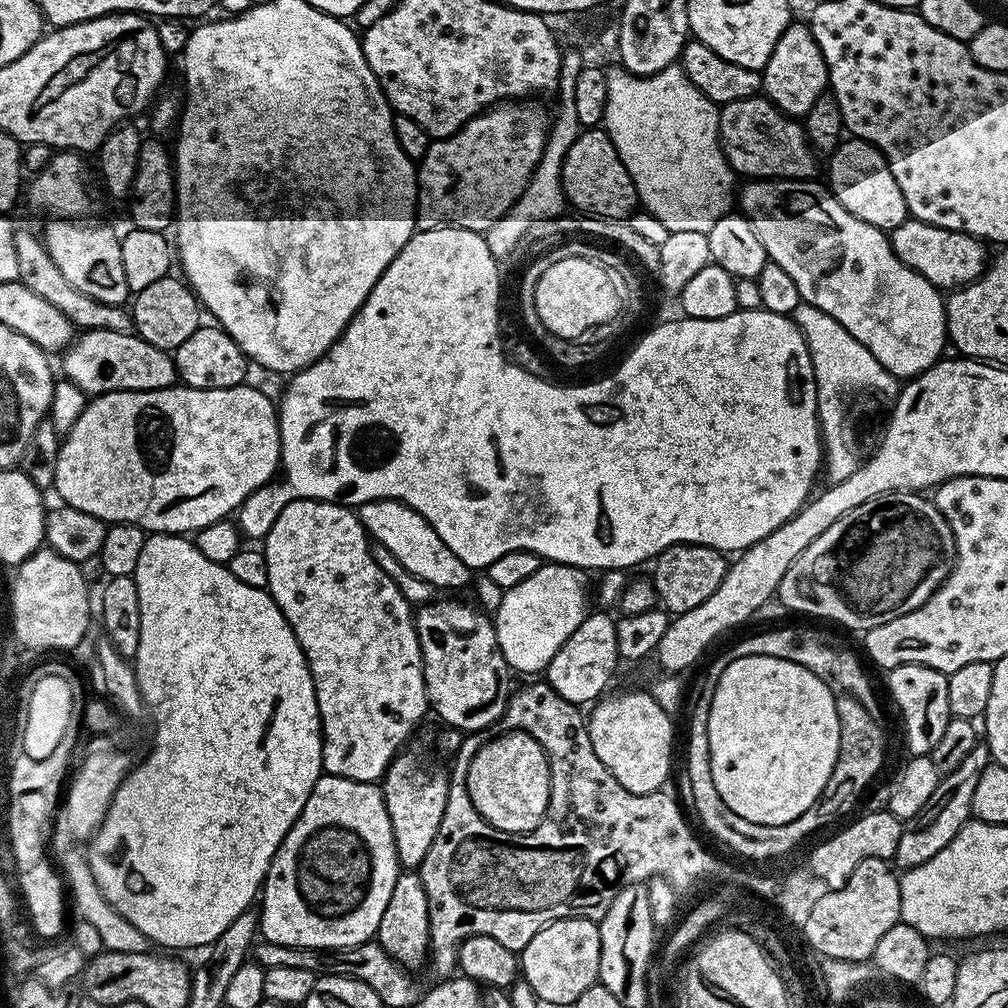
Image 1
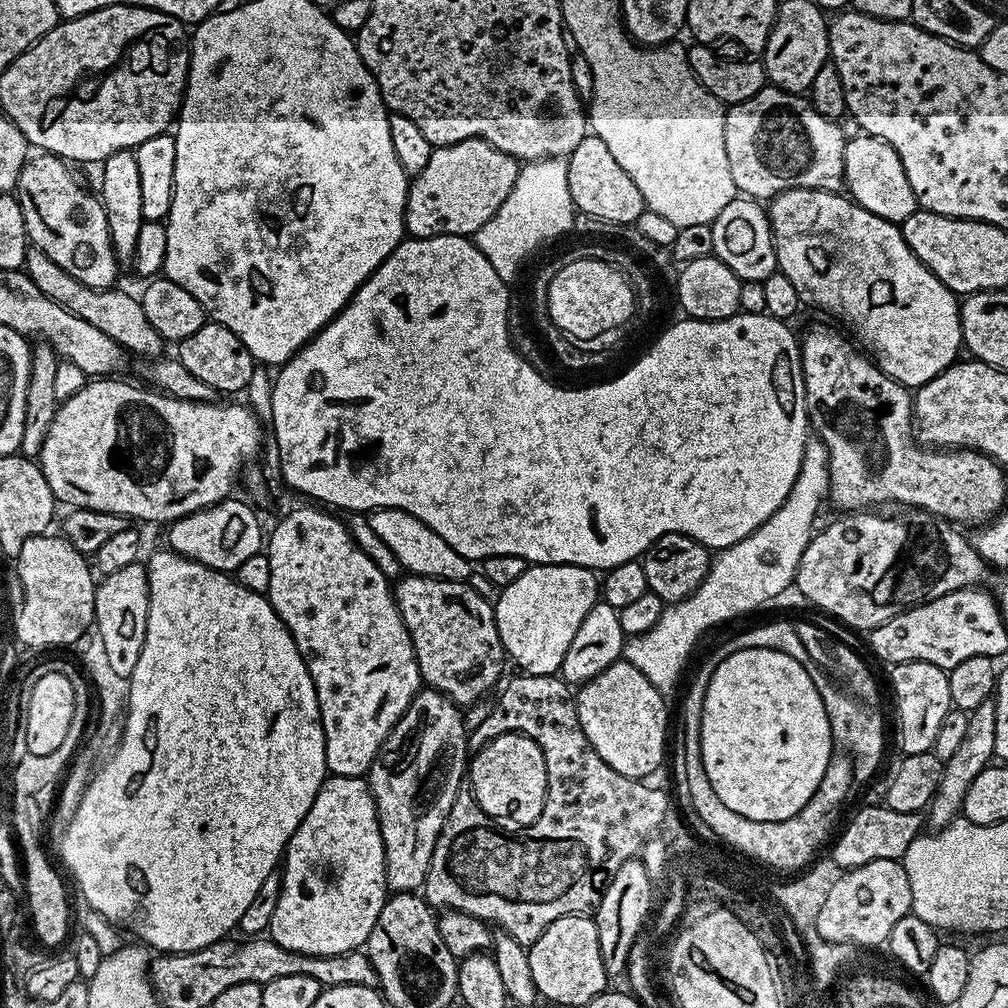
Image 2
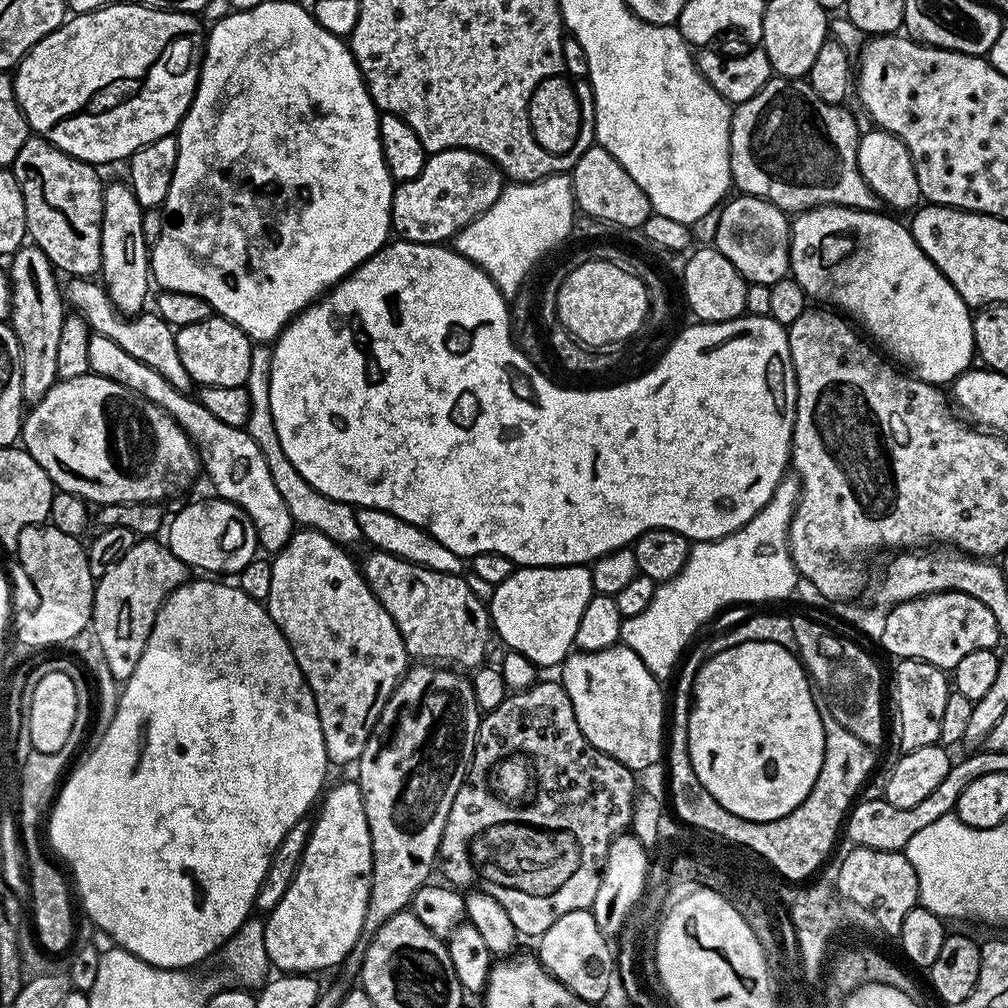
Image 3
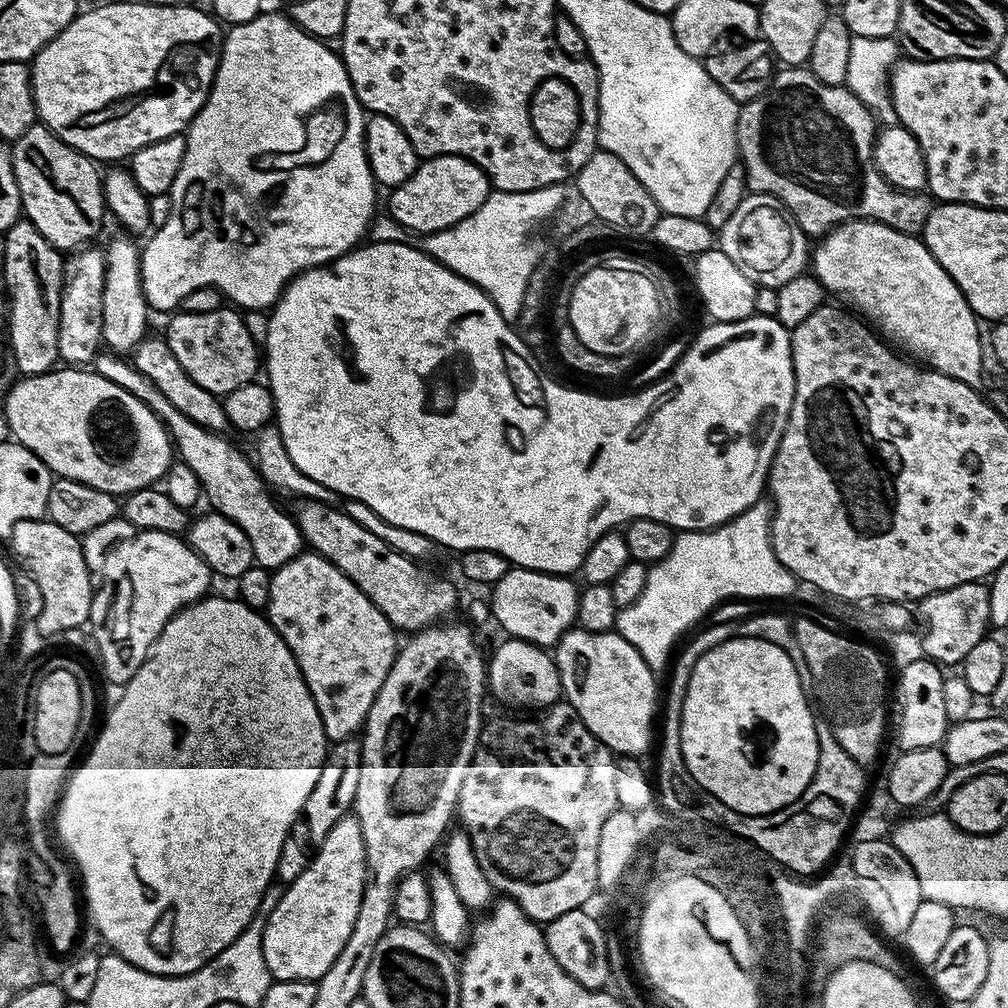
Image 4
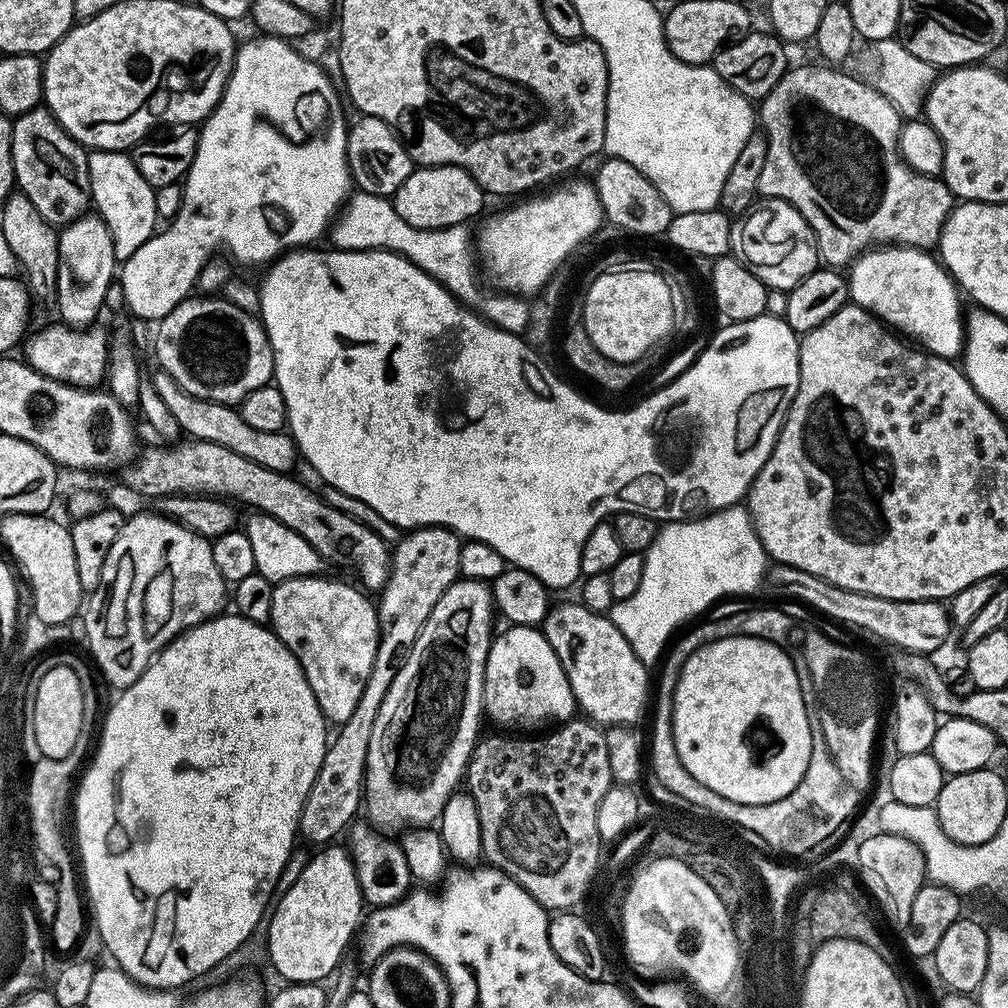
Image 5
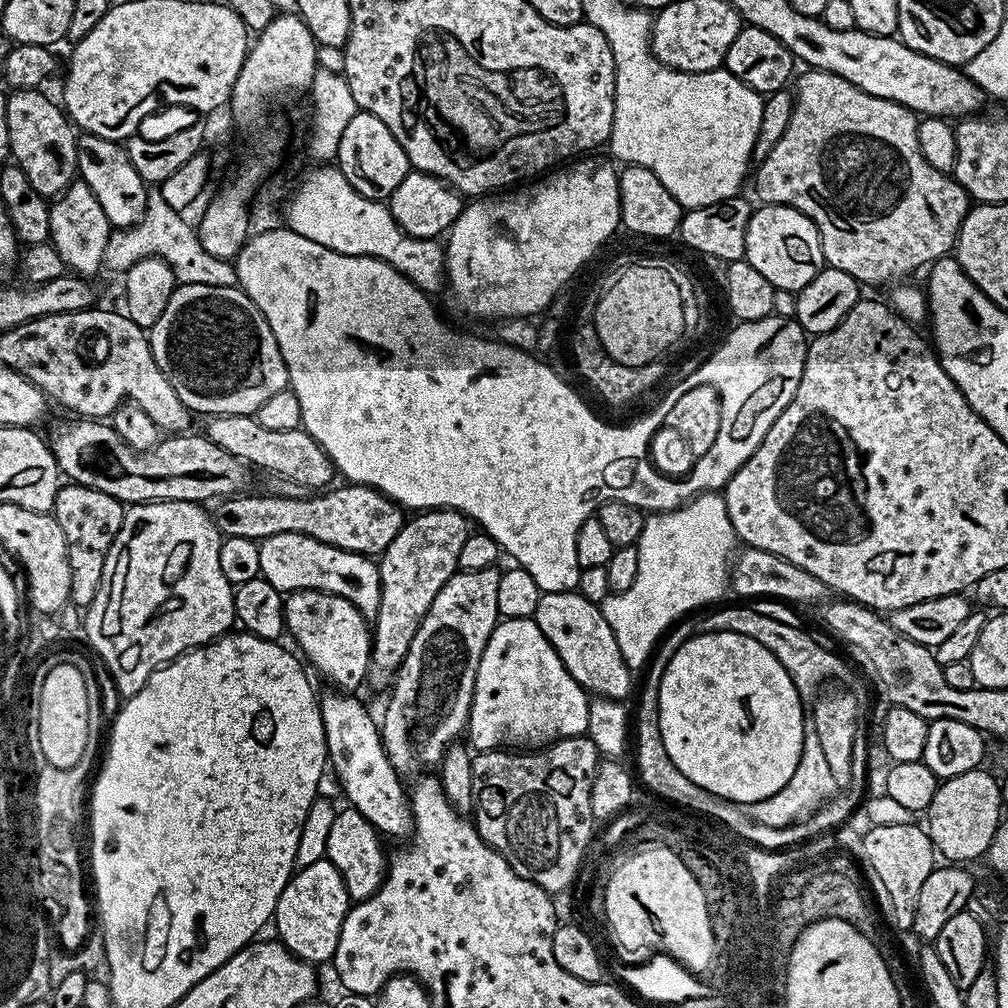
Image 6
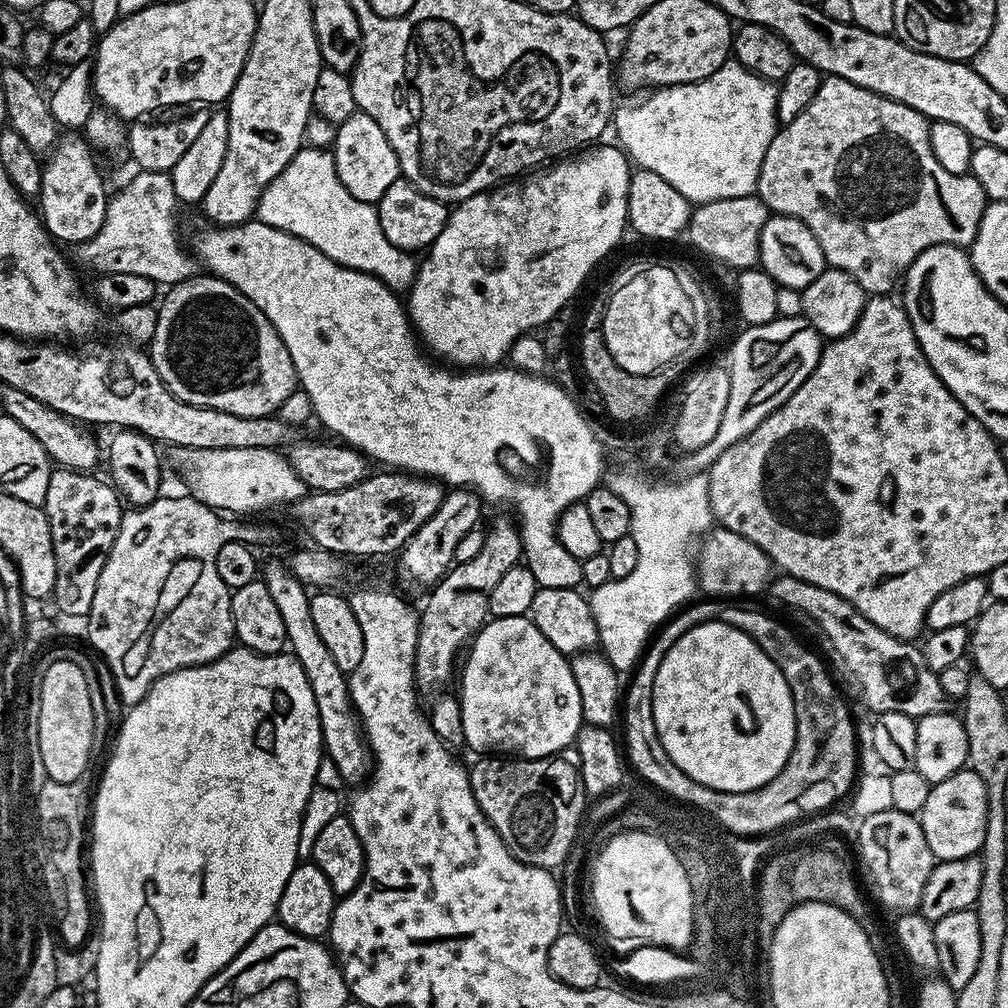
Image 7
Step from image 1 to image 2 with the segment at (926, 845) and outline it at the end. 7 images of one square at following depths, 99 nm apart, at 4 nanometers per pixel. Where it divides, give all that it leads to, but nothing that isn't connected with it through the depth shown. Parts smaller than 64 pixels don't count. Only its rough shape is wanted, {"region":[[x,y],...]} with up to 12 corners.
{"region":[[995,699],[968,713],[966,734],[926,809],[929,829],[961,815],[970,782],[993,763]]}

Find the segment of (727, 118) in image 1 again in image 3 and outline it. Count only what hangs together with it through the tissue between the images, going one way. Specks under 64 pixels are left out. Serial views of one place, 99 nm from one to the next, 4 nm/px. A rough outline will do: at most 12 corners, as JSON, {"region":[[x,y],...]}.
{"region":[[804,78],[735,105],[732,183],[871,212],[862,128]]}

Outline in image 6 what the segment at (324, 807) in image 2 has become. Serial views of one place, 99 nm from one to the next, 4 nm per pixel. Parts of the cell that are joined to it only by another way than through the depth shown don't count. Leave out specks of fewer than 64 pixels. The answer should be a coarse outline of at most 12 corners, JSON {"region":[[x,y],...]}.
{"region":[[325,859],[276,903],[275,935],[300,960],[331,961],[350,907]]}

